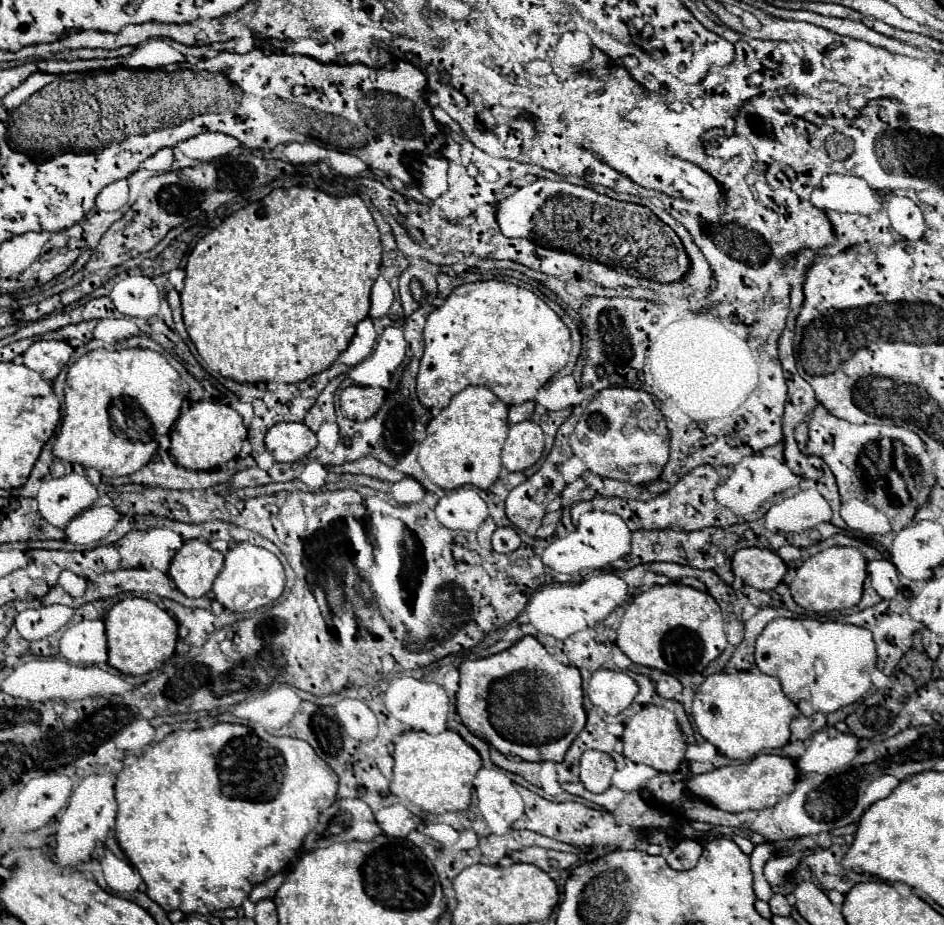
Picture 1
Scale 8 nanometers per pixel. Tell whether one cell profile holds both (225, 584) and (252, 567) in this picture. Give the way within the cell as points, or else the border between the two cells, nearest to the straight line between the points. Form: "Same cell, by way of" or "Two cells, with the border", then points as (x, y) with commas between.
Same cell, by way of (241, 580)

